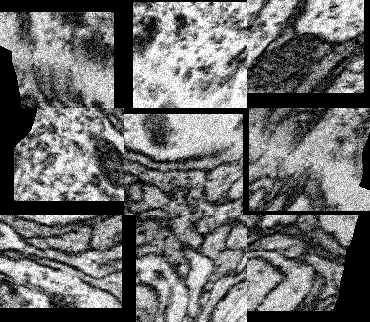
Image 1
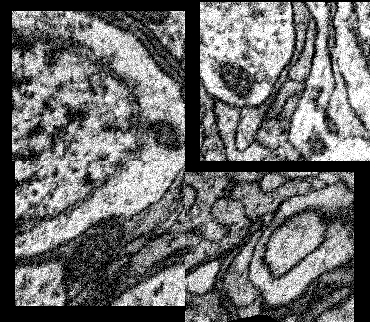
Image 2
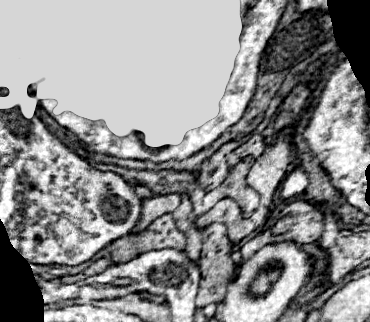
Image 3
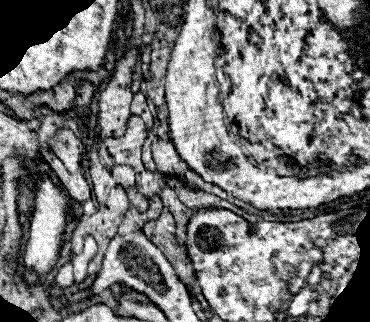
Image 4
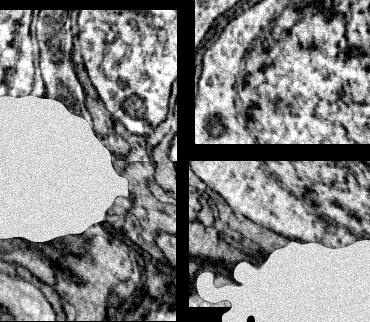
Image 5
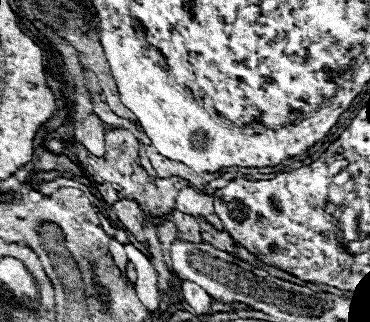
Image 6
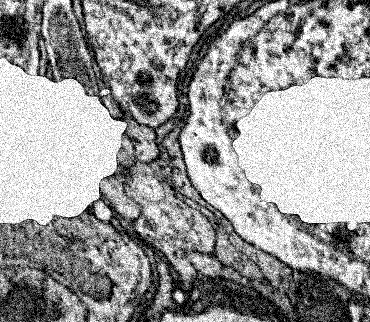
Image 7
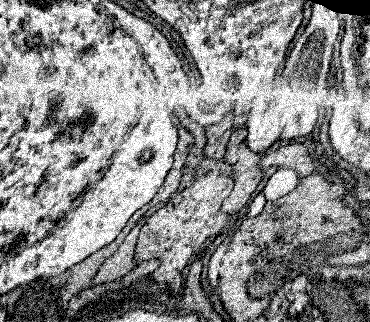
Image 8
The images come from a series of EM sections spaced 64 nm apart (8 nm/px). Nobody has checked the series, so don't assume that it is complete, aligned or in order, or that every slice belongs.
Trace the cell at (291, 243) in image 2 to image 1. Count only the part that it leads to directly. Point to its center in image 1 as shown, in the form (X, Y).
(241, 320)

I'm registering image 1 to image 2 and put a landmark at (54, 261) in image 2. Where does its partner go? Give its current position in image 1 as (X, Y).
(306, 18)

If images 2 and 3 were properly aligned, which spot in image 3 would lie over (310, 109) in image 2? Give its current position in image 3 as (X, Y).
(138, 276)

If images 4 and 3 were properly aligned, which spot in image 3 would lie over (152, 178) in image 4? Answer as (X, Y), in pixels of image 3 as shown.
(201, 193)

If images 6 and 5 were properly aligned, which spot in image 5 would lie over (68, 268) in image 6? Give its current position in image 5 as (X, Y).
(53, 258)

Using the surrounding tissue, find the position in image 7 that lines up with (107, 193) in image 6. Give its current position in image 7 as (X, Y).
(142, 232)

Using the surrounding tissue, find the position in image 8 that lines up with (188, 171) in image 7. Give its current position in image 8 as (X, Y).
(171, 170)

